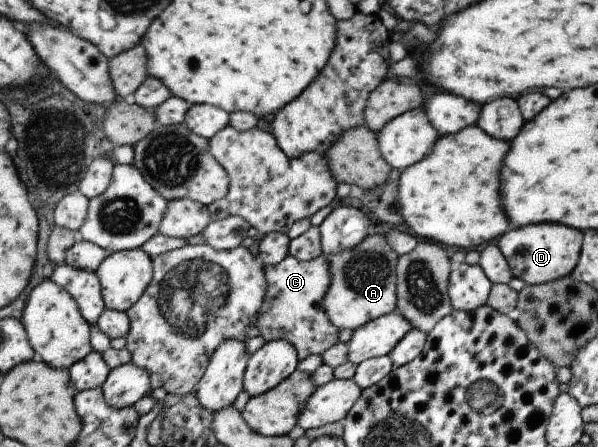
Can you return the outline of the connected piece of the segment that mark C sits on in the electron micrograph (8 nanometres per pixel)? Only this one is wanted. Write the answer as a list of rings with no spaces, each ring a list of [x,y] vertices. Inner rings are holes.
[[[288,254],[277,264],[264,265],[264,277],[266,291],[256,322],[264,342],[287,341],[296,350],[299,361],[309,355],[321,355],[338,342],[337,334],[341,329],[332,324],[322,305],[330,283],[326,255],[300,261]]]

